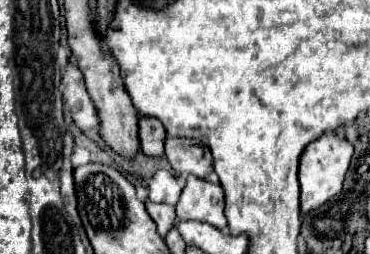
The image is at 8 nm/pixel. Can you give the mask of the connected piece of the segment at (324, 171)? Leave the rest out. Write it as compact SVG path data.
M325 132L323 136L313 140L305 148L305 152L301 156L301 164L299 164L301 210L303 212L319 208L321 204L325 204L329 198L333 198L343 188L343 180L345 180L351 156L353 156L353 146L345 138L339 138L335 132Z

